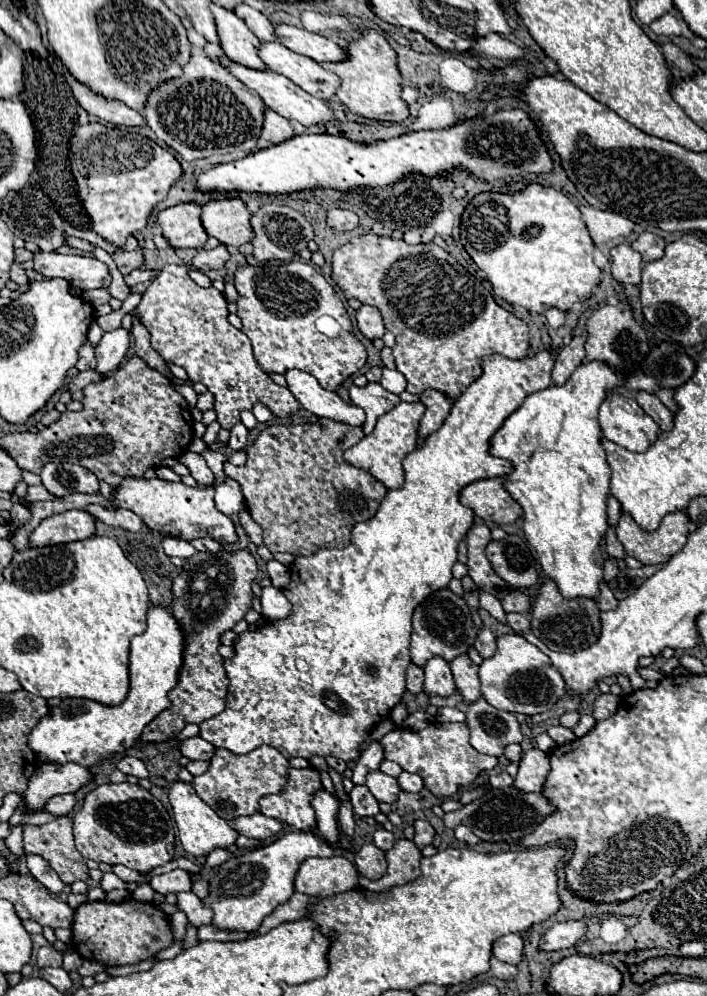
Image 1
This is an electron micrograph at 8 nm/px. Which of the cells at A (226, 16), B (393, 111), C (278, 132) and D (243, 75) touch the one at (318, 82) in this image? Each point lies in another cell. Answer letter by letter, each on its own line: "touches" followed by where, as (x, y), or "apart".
A: touches (259, 57)
B: touches (333, 73)
C: apart
D: touches (297, 85)

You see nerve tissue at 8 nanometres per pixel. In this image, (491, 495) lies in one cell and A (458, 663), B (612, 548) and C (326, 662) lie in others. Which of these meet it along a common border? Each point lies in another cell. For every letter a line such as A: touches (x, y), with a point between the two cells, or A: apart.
A: apart
B: apart
C: touches (472, 483)

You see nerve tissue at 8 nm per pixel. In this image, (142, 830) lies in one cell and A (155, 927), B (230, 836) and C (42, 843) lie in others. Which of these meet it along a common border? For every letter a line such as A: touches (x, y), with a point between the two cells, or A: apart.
A: apart
B: touches (175, 828)
C: touches (74, 840)

